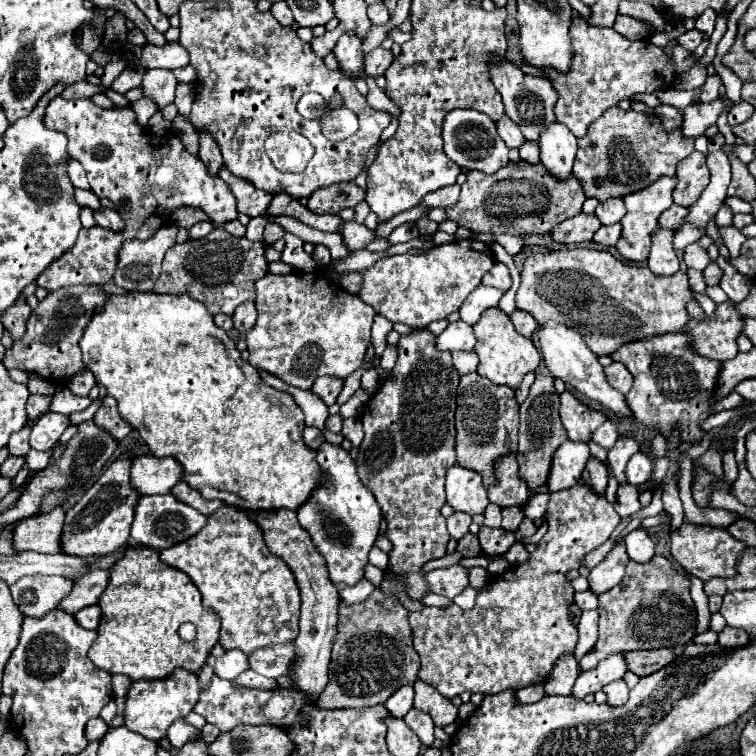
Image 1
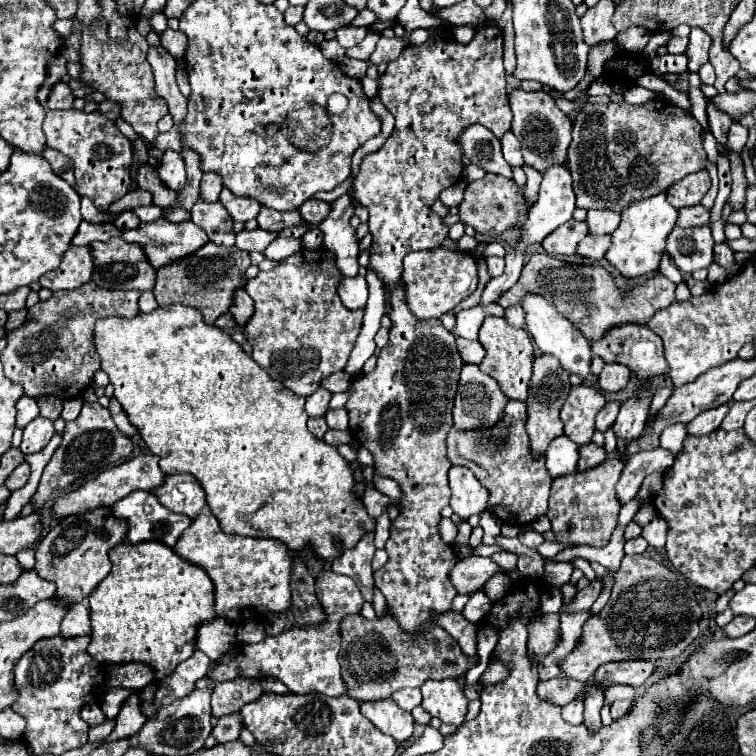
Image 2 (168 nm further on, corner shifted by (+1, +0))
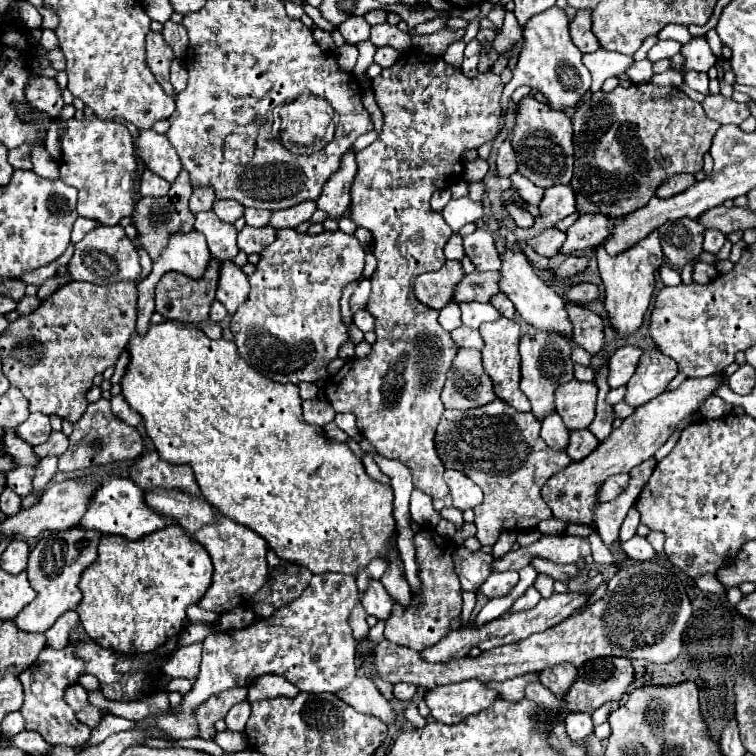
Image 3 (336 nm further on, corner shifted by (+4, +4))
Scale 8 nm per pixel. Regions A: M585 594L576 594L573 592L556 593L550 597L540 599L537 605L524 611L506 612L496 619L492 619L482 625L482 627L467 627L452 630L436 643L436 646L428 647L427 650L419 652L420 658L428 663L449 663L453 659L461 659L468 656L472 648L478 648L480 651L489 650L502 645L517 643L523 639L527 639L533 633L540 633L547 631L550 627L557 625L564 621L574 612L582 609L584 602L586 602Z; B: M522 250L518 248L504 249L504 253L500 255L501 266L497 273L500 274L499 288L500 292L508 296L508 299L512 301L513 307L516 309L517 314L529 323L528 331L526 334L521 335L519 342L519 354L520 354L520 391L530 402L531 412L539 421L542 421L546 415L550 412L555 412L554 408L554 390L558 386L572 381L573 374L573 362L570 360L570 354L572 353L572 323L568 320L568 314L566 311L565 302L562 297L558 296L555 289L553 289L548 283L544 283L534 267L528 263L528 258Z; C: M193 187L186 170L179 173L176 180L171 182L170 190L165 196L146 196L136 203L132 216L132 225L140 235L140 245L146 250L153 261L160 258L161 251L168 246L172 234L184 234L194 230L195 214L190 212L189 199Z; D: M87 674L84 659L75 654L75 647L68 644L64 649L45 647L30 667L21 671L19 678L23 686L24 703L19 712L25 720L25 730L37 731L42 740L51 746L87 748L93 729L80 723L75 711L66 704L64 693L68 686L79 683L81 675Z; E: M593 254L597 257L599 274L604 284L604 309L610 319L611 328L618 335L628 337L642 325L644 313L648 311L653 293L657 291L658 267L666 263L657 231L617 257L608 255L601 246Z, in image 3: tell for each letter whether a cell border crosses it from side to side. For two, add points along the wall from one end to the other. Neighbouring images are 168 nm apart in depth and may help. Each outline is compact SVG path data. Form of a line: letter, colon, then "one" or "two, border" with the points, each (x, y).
A: one
B: two, border (529, 324), (534, 325), (538, 329), (555, 330), (563, 334), (570, 341)
C: one
D: one
E: one

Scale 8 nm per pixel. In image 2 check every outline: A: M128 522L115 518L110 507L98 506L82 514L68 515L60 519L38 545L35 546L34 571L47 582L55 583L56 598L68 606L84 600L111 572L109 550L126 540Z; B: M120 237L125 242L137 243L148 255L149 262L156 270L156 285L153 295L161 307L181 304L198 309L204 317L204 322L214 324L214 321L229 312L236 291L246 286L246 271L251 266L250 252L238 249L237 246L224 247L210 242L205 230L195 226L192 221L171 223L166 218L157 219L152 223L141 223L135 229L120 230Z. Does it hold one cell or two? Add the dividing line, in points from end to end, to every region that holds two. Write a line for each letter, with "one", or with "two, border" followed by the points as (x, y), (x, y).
A: one
B: two, border (209, 242), (205, 242), (189, 254), (162, 264), (155, 269)

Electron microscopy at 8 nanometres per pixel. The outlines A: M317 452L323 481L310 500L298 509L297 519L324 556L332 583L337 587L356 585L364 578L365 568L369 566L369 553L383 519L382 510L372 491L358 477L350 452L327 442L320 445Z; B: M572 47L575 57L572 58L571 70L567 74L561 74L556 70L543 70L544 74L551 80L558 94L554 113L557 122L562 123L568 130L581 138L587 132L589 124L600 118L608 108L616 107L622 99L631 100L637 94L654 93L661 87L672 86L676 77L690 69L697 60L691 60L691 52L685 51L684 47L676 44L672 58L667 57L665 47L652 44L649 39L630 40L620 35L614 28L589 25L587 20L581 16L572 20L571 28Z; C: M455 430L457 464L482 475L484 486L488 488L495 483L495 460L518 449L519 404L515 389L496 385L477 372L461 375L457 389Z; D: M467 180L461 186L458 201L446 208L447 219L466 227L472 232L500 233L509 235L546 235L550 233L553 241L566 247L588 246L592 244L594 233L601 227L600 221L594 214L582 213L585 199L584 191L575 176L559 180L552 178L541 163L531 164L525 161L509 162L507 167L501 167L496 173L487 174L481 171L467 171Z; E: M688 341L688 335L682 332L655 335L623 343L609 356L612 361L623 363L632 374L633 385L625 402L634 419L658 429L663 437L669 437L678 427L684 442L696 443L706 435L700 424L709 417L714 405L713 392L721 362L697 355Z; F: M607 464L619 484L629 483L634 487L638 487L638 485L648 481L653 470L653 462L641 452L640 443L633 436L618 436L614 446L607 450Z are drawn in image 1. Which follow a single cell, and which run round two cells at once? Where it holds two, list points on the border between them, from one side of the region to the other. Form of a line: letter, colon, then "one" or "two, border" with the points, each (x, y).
A: one
B: one
C: one
D: two, border (581, 212), (562, 220), (550, 233)
E: one
F: two, border (640, 451), (638, 450), (624, 467), (624, 478), (627, 482)

